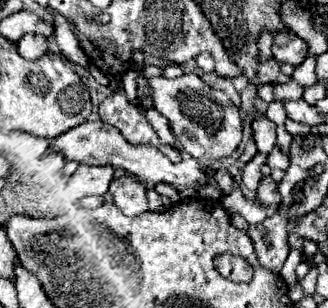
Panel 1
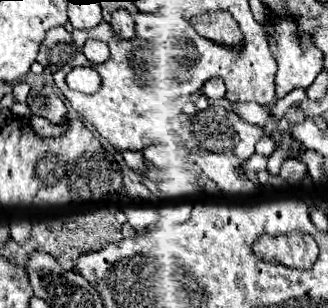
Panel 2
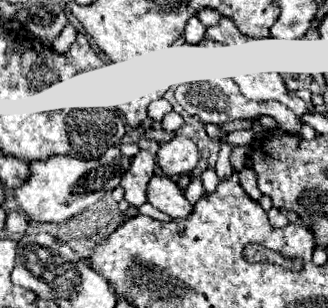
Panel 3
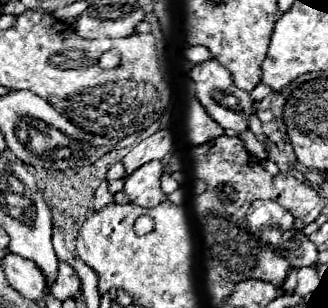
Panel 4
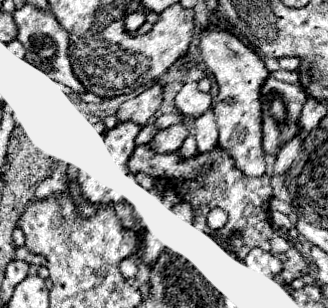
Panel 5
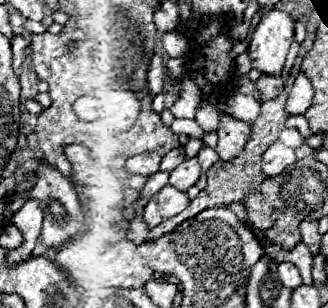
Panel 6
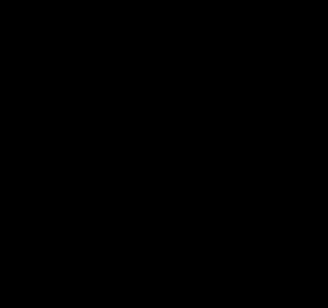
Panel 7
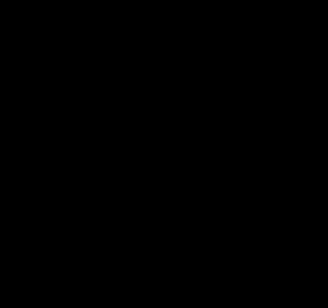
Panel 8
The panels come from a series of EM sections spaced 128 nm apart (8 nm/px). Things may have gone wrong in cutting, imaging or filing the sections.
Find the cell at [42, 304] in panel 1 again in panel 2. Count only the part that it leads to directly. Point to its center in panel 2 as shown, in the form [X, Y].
[70, 298]

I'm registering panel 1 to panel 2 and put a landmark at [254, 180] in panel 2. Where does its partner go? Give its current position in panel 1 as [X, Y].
[229, 150]

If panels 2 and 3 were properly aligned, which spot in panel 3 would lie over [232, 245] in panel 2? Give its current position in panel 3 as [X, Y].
[226, 251]

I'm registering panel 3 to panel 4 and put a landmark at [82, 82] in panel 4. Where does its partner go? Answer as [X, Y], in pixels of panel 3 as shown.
[57, 121]

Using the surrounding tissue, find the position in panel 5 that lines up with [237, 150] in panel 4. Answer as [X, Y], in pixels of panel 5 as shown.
[259, 200]

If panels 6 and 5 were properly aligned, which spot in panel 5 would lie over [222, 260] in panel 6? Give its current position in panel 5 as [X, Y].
[83, 56]

